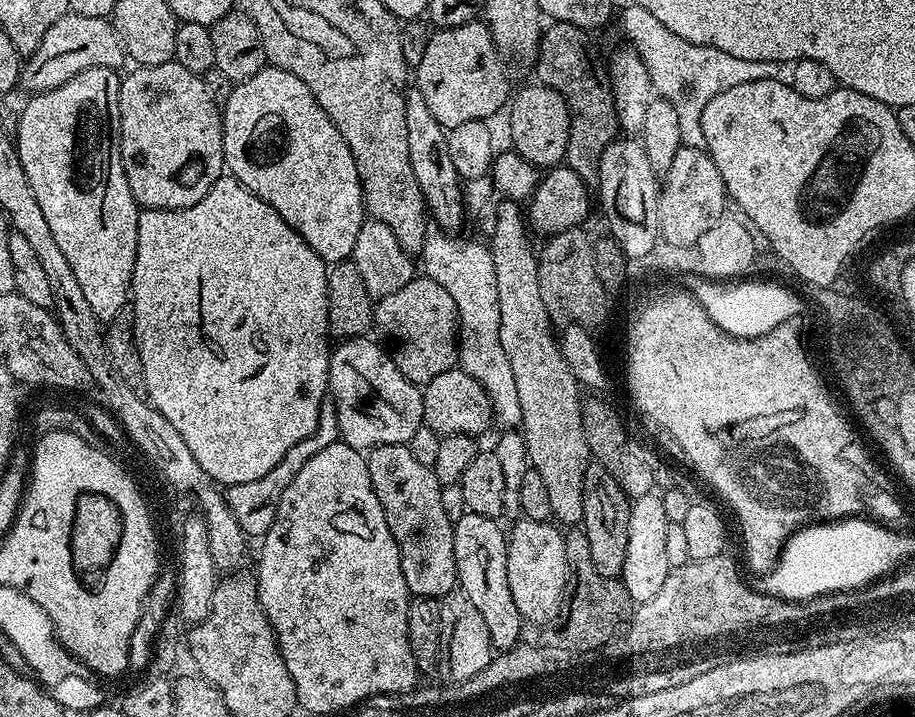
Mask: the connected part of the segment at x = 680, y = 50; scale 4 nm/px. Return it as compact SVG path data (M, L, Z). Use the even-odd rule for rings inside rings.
M634 2L621 14L620 28L632 51L642 58L655 95L669 100L678 110L680 143L685 148L704 148L706 134L702 134L702 110L706 110L706 102L710 102L714 94L722 94L722 90L730 90L730 86L742 86L742 82L774 80L778 74L775 60L754 62L750 58L734 58L734 54L726 54L726 50L686 42L686 38L678 38L674 30L666 30L650 10L642 10L642 6Z

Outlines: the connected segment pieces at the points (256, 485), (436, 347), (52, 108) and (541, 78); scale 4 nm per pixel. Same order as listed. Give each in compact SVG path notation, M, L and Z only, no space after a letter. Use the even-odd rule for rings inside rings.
M330 398L322 402L322 410L318 414L318 426L314 434L302 438L298 446L290 446L286 450L286 455L274 470L269 470L262 474L262 478L254 478L254 482L238 482L237 484L227 485L224 492L224 501L228 503L228 509L234 514L238 526L244 531L245 537L260 536L267 537L270 526L274 526L274 514L278 514L278 502L282 502L282 493L286 491L286 486L294 482L298 470L314 458L314 454L319 454L321 450L326 450L326 446L337 443L340 440L340 431L338 430L338 410Z
M417 275L402 290L386 294L386 298L375 301L374 324L386 339L392 343L392 361L402 370L410 383L417 386L428 384L438 374L457 367L458 364L458 310L450 290L438 286L426 275Z
M114 68L82 70L82 74L74 74L74 78L54 90L29 95L28 105L21 112L19 110L14 124L16 153L22 162L22 170L26 170L34 198L38 198L46 223L78 278L86 303L101 322L112 320L125 311L132 295L141 213L122 170L118 114L120 81L121 77Z
M552 22L543 29L540 46L536 49L534 67L535 79L547 88L558 90L570 110L570 142L566 142L563 163L582 182L592 186L600 179L600 159L602 150L617 139L616 107L614 94L608 81L605 61L600 60L596 48L587 31L573 24Z

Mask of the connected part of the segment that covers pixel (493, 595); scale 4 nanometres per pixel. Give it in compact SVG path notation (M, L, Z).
M465 511L464 516L455 520L452 525L454 558L459 591L464 592L466 598L474 602L478 614L482 614L482 619L486 621L486 630L490 630L493 649L507 650L521 643L522 627L518 606L514 606L514 594L510 594L510 578L506 574L506 532L498 525L496 520L486 518L482 514Z

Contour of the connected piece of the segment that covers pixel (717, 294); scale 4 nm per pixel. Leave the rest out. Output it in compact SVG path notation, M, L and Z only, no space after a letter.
M693 272L687 273L683 287L689 295L695 297L698 303L710 315L712 321L726 334L738 338L754 338L774 330L788 318L798 315L802 311L802 302L788 288L780 284L770 286L760 280L752 280L749 284L744 282L721 282Z

